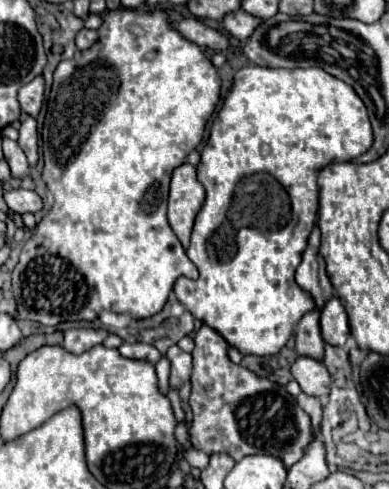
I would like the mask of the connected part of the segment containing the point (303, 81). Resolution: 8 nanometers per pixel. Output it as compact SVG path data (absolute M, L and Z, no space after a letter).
M247 65L241 71L237 71L233 89L227 95L221 111L217 113L217 117L213 121L209 141L207 141L205 149L201 151L201 165L197 167L197 177L207 191L207 199L195 219L187 255L197 265L199 279L193 281L187 277L179 277L175 281L175 295L187 307L187 311L193 317L197 317L199 321L203 321L205 325L219 331L227 339L227 343L231 347L237 347L243 355L275 355L287 343L287 339L291 337L299 319L315 307L313 297L309 293L305 293L295 283L295 269L301 263L301 255L307 247L307 237L309 237L313 223L317 219L317 209L319 209L317 175L323 167L327 167L331 163L351 161L351 159L363 155L371 147L371 143L373 143L373 131L371 131L371 123L369 123L367 109L365 109L363 101L351 89L351 85L347 85L345 81L339 81L337 77L331 77L329 73L323 73L323 69L315 69L315 67L311 67L311 69L269 69L269 67L259 67L259 65Z

